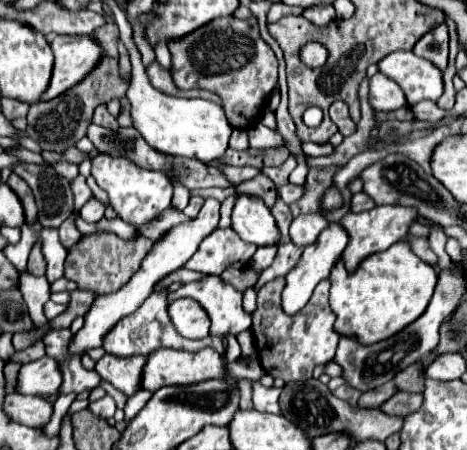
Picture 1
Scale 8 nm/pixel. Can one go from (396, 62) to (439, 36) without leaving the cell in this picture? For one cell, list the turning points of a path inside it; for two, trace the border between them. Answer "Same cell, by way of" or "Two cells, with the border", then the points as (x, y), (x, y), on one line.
Two cells, with the border (412, 51), (416, 56), (429, 60), (430, 62), (432, 62), (432, 64), (435, 64), (441, 71), (443, 71)

